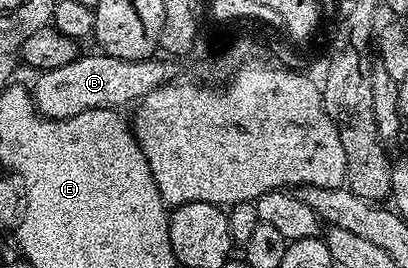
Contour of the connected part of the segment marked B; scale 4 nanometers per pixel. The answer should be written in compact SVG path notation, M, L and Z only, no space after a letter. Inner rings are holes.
M93 51L92 54L75 57L66 67L45 69L39 74L34 88L36 111L41 117L70 119L91 109L115 109L120 105L131 106L140 98L150 95L160 85L173 80L174 73L167 60L147 57L141 61L127 61L109 57L106 53ZM132 101L132 102L131 102Z

